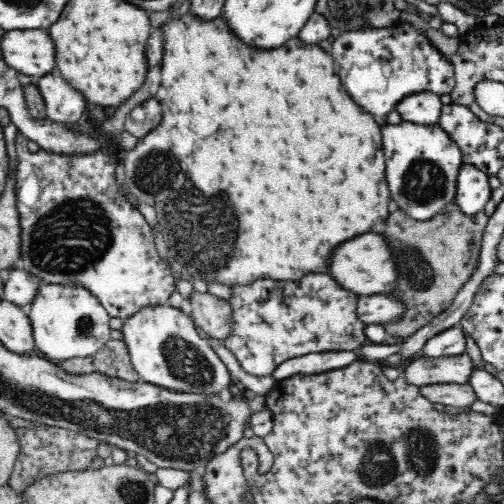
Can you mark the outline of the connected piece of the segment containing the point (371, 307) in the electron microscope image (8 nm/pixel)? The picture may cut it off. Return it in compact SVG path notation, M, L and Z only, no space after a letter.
M391 291L361 296L357 311L366 325L380 324L380 326L388 328L389 324L405 319L409 308L401 296L397 296Z

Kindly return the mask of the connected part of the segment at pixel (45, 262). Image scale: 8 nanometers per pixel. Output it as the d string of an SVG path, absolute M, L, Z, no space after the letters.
M18 130L16 150L20 162L16 192L22 225L23 270L46 284L87 288L102 301L110 316L124 321L137 312L168 305L170 296L177 291L176 279L168 263L158 255L152 228L144 214L125 199L116 183L117 156L94 153L72 157L41 149L30 152L28 141Z

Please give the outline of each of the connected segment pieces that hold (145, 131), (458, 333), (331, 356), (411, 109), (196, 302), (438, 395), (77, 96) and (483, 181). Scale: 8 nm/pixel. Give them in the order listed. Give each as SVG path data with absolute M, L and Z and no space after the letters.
M150 98L136 106L127 116L125 130L139 140L160 127L162 122L162 104L156 98Z
M447 328L426 341L420 354L426 359L440 359L442 357L457 357L466 353L466 334L460 328Z
M346 351L310 353L282 362L268 375L275 381L298 375L315 375L345 367L360 358L360 354Z
M428 91L407 96L396 108L403 121L430 126L440 124L442 110L440 95Z
M194 291L189 300L195 322L212 338L229 339L235 331L233 305L211 293Z
M430 384L419 388L419 391L432 403L440 403L456 408L468 408L478 400L475 386L466 384Z
M60 72L43 76L37 80L47 109L46 119L60 123L78 124L87 117L87 98L82 92L72 88Z
M465 164L459 173L455 204L466 216L476 216L492 198L489 175L469 164Z

